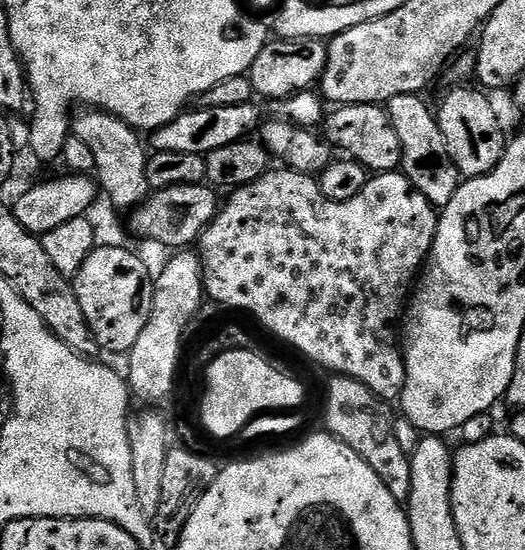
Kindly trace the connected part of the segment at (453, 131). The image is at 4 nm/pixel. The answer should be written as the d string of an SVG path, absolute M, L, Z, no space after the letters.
M457 87L447 92L441 108L438 106L435 111L443 129L443 141L447 141L447 153L451 153L451 161L455 161L465 179L490 175L495 165L499 165L507 146L507 134L501 128L501 119L492 101L488 99L490 96L484 90L473 87Z

